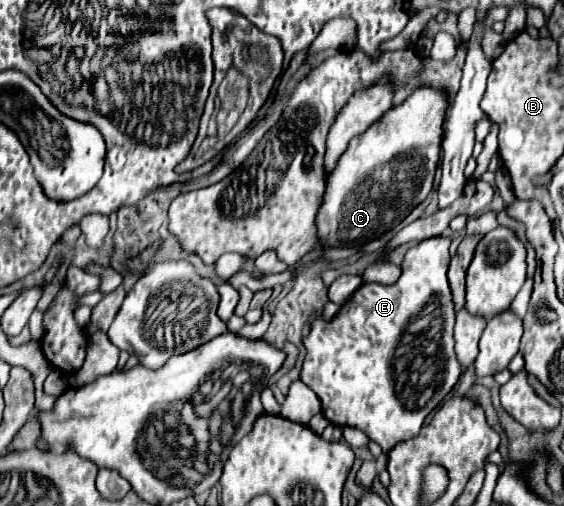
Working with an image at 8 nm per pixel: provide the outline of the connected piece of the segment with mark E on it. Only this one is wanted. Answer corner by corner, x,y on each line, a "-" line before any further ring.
447,237
417,243
405,253
403,273
397,283
361,285
329,323
323,323
321,317
313,319
311,331
303,341
307,355
301,367
301,381
321,399
323,415
333,425
361,429
371,441
381,445
383,453
395,447
397,441
415,437
425,417
451,393
461,375
461,365
453,349
455,305
451,305
447,281
449,245
451,241

